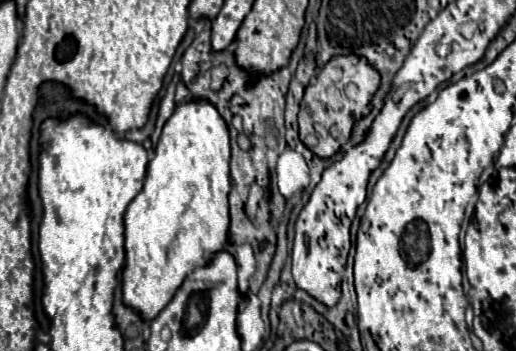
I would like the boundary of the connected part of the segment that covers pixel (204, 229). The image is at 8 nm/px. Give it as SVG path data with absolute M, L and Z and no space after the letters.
M189 100L177 106L167 120L155 156L147 166L143 190L129 204L125 214L125 268L121 272L123 304L137 312L143 320L153 320L165 304L175 296L185 276L197 264L205 264L213 252L221 252L229 232L229 130L215 106L207 100Z

